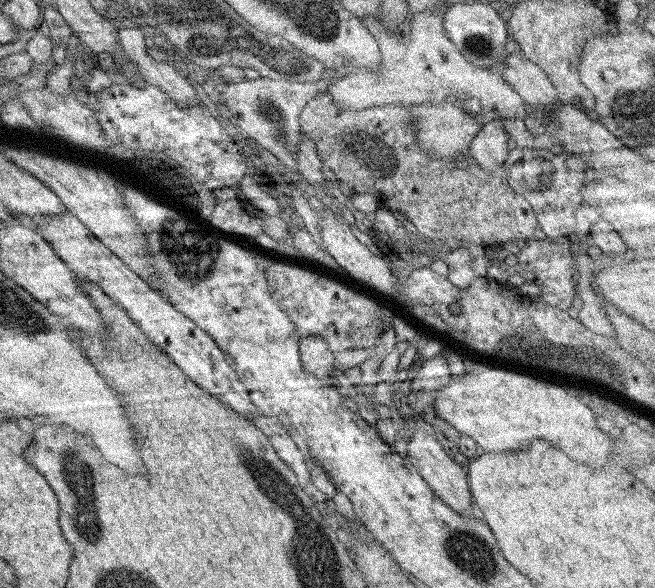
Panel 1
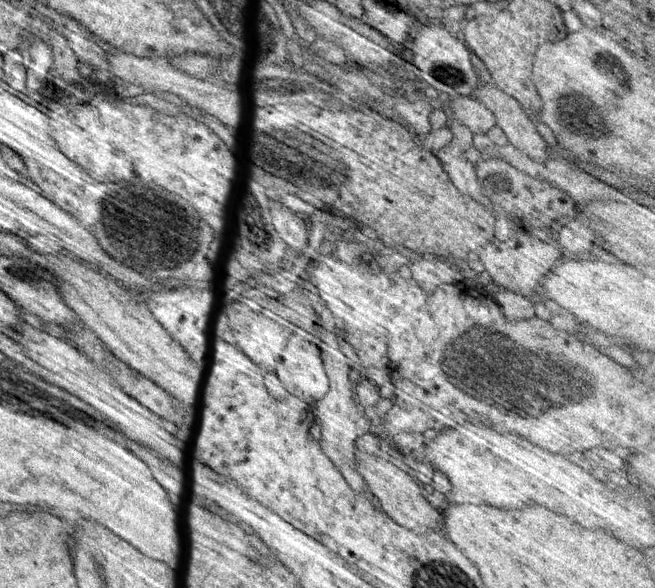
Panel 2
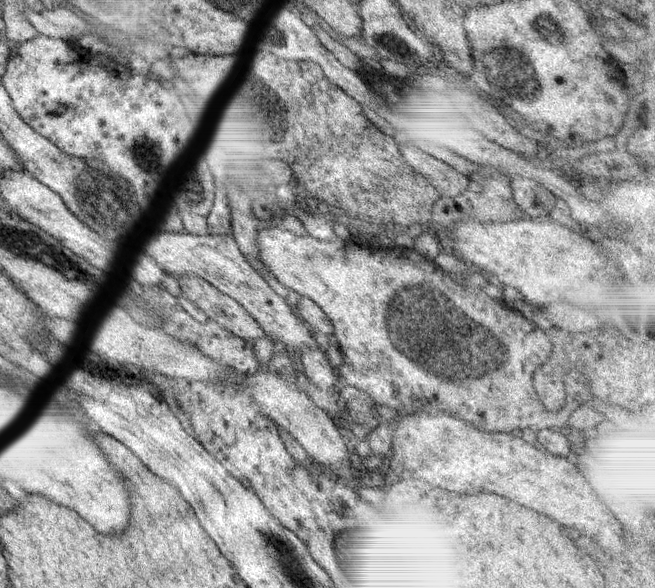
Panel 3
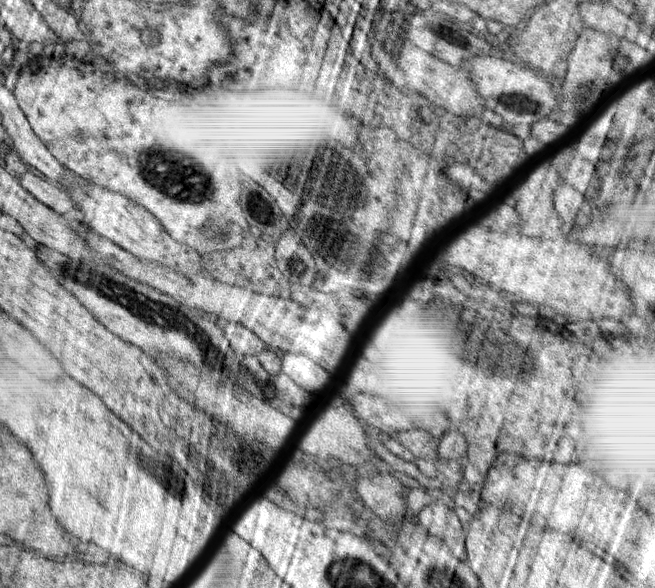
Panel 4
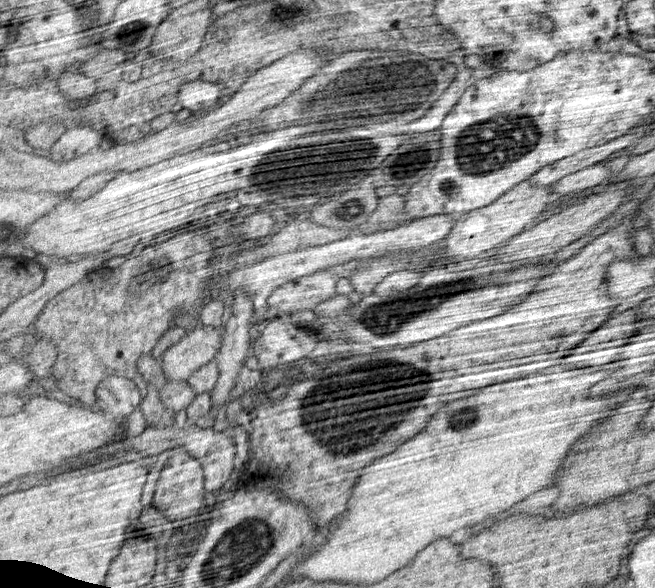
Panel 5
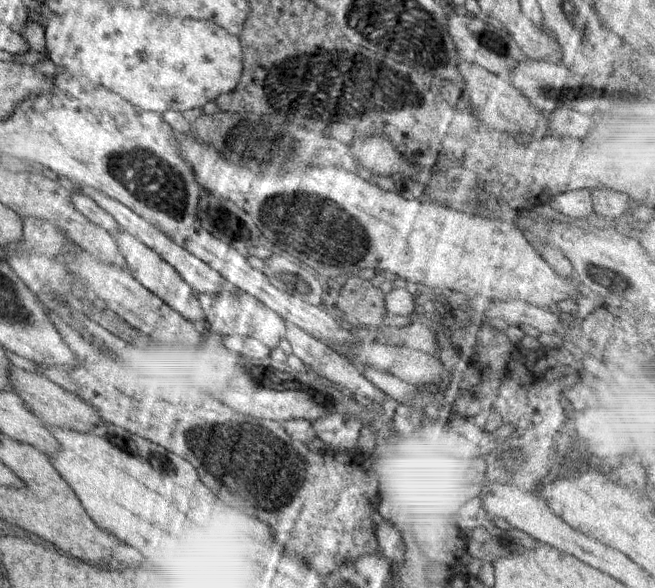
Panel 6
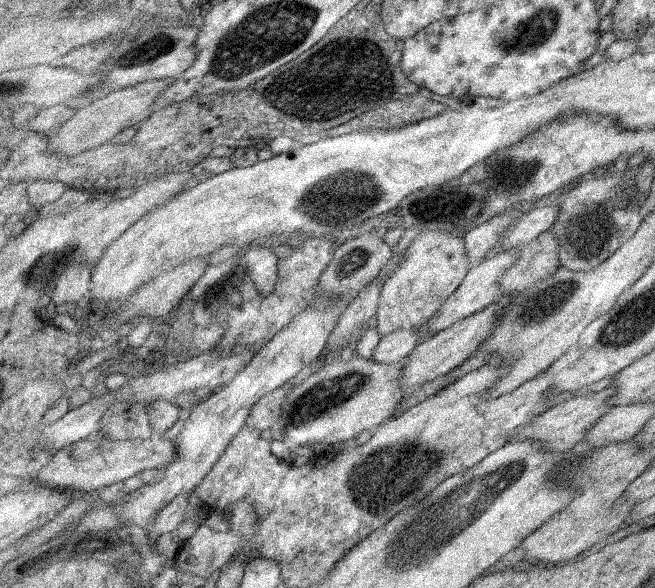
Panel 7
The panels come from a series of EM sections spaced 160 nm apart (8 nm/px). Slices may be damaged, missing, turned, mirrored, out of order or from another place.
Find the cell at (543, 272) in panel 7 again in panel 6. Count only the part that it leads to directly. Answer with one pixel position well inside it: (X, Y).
(31, 194)

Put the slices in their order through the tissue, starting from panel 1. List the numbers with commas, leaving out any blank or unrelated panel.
1, 2, 3, 4, 5, 6, 7

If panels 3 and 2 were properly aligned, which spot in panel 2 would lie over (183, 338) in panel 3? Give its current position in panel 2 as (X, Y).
(247, 393)

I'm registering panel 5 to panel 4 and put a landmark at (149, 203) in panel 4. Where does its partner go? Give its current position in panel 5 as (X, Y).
(512, 173)

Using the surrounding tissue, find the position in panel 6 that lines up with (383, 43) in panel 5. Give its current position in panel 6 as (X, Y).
(273, 104)

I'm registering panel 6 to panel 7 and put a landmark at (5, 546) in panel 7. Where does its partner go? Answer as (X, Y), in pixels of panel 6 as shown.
(629, 554)

